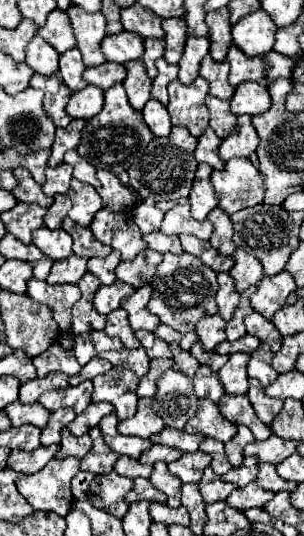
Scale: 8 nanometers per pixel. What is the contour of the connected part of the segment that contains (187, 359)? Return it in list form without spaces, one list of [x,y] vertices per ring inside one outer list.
[[[169,344],[169,348],[171,348],[171,352],[173,352],[173,368],[177,370],[177,372],[181,372],[181,374],[185,374],[185,376],[189,376],[189,378],[193,378],[193,374],[195,374],[195,370],[201,366],[187,350],[183,350],[179,344]]]

